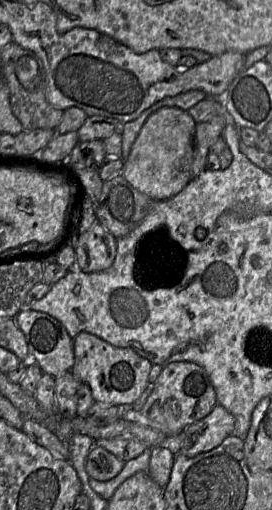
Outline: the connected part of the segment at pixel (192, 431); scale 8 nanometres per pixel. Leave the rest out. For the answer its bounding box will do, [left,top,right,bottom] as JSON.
[180,404,235,457]

